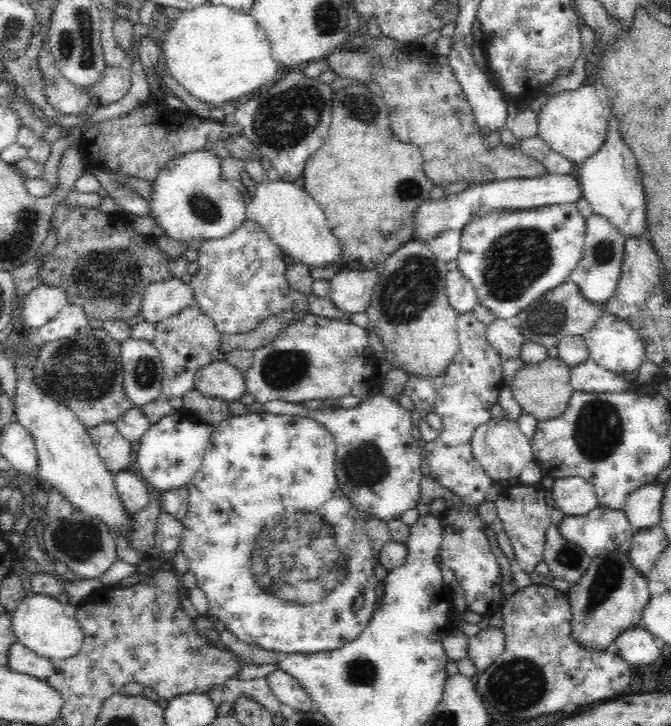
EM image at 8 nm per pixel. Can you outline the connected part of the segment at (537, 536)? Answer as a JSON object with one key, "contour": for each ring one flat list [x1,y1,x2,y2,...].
{"contour":[[512,485,502,491,495,503,498,517,503,523,504,533,508,535,514,549,515,561,522,571,530,575,543,560,546,532,551,525,548,508,544,502,544,492,538,490,538,486]]}

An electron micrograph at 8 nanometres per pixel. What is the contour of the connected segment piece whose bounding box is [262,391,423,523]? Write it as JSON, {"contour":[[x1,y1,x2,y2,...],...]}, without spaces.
{"contour":[[382,392,367,396,357,406,308,410,304,404,276,400,263,404,263,412,286,416,306,416,320,423,335,443,333,471,342,492,362,514,390,522,403,512,417,506,420,494,420,463,418,440,412,437,410,412]]}

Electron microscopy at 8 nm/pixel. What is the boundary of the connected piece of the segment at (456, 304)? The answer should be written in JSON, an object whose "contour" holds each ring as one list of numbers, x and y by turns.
{"contour":[[460,269,447,272,445,292,449,304,459,315,472,311,479,304,474,285,460,273]]}

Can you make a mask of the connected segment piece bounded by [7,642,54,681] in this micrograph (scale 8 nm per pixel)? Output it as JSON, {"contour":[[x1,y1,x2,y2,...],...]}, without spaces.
{"contour":[[18,642,8,650,7,666,14,672,35,676,43,681,54,672,52,660,34,654]]}

